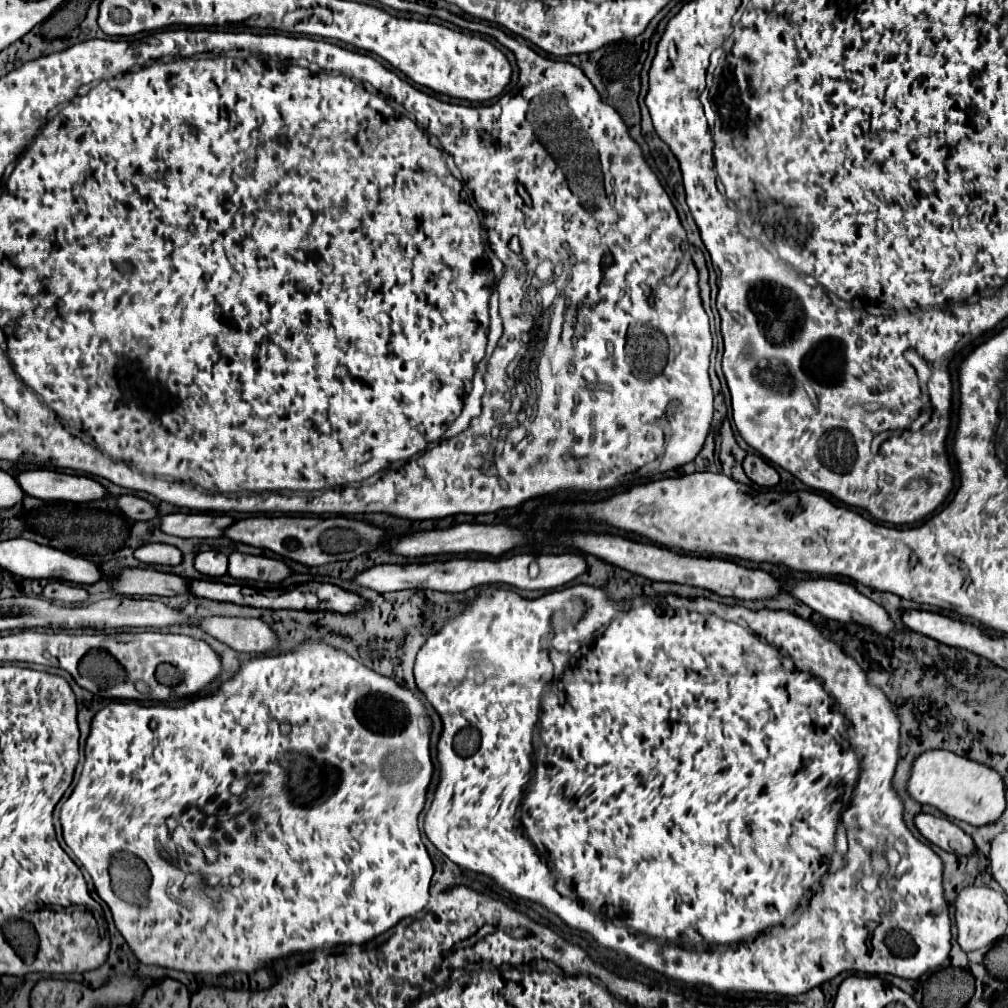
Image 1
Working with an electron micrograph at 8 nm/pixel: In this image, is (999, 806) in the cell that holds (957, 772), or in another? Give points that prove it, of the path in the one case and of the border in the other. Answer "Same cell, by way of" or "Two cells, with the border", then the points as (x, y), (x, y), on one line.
Same cell, by way of (978, 790)

